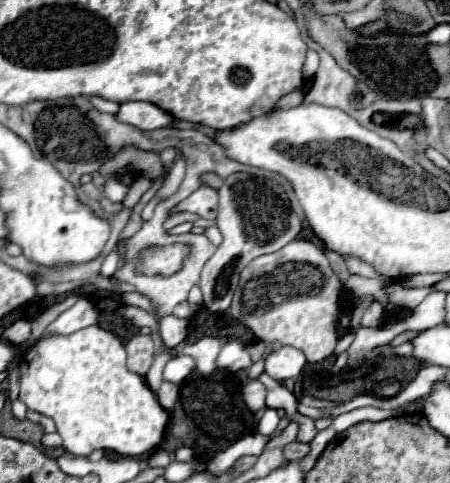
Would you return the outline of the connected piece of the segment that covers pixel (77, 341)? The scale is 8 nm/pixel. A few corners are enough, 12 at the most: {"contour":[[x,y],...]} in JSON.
{"contour":[[97,325],[27,349],[19,399],[75,455],[139,457],[167,411]]}

